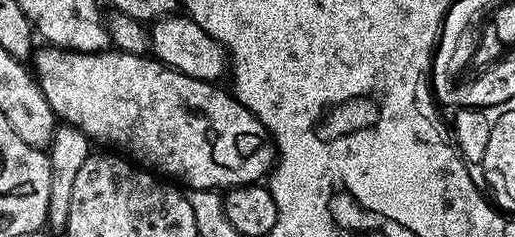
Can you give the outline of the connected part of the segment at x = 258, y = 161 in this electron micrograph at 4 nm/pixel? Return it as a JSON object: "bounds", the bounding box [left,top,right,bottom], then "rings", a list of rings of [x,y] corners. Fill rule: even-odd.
{"bounds":[32,44,276,192],"rings":[[[49,44],[43,45],[43,47],[43,50],[41,47],[32,58],[32,63],[34,62],[32,73],[38,83],[38,87],[44,92],[48,104],[52,104],[55,115],[65,125],[74,126],[77,130],[86,134],[91,143],[98,145],[99,142],[102,145],[99,147],[113,148],[115,151],[129,156],[137,165],[153,172],[155,175],[165,176],[167,179],[173,180],[175,183],[181,184],[190,190],[225,192],[236,186],[253,186],[261,183],[273,170],[276,161],[276,151],[274,140],[271,138],[270,133],[266,131],[264,124],[260,124],[257,116],[252,112],[248,112],[248,108],[244,108],[234,99],[233,93],[226,91],[225,94],[220,88],[221,85],[201,82],[192,76],[184,76],[180,72],[176,72],[171,66],[166,66],[158,61],[157,58],[146,54],[125,54],[124,51],[113,48],[107,48],[96,54],[81,54],[75,50],[62,50],[58,46]]]}

